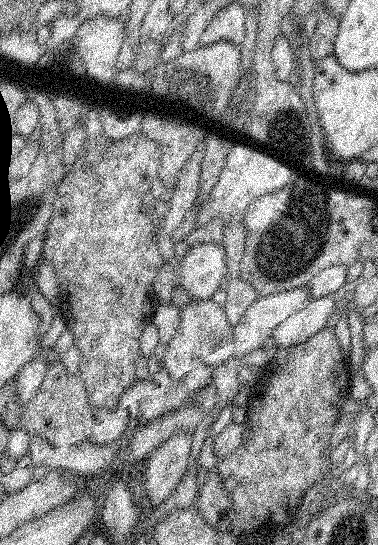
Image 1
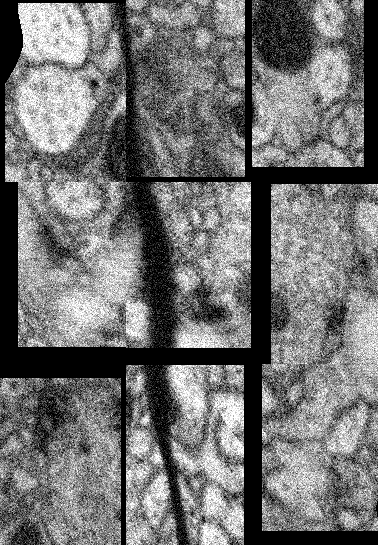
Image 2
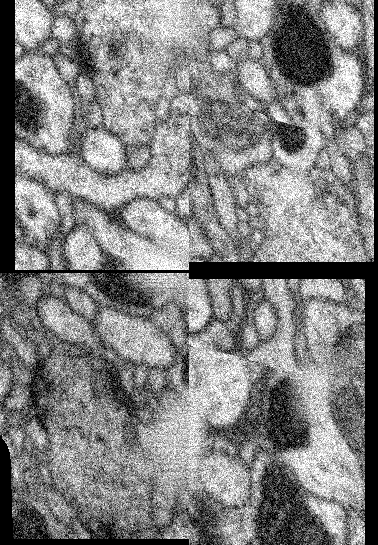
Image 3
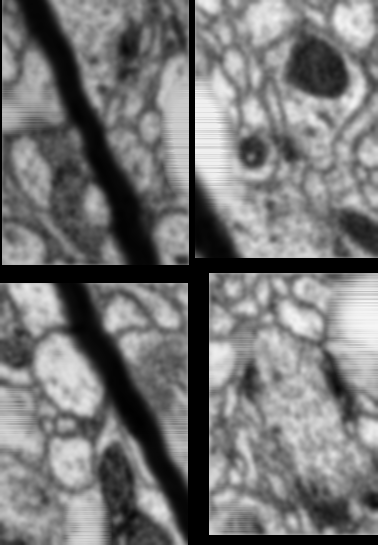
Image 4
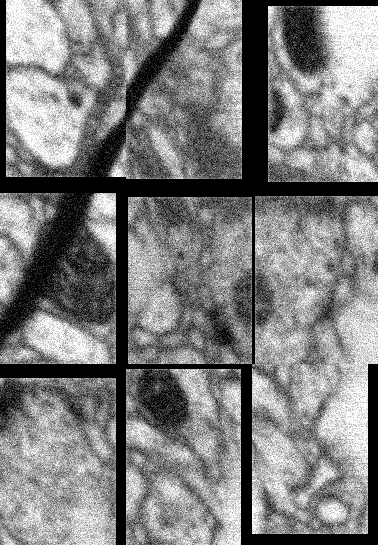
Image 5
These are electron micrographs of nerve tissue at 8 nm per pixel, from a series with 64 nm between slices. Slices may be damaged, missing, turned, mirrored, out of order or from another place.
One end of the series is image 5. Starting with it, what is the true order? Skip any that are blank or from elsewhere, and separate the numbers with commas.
5, 2, 3, 1, 4

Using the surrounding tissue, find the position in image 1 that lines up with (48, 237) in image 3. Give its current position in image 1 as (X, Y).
(157, 504)

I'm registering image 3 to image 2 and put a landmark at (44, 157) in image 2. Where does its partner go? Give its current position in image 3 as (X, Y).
(207, 427)

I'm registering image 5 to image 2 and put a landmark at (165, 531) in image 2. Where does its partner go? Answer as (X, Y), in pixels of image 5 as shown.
(142, 534)

